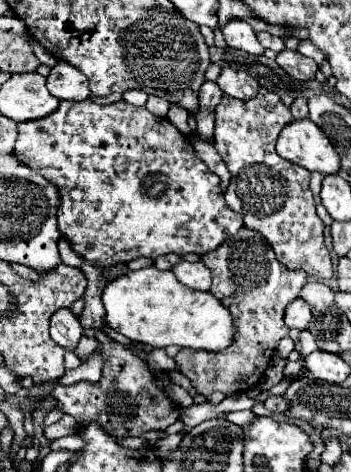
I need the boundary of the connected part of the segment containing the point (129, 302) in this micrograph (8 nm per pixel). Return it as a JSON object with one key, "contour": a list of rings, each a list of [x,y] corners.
{"contour":[[[144,267],[108,281],[102,291],[106,307],[106,325],[150,347],[190,347],[206,351],[222,351],[232,343],[234,321],[226,307],[210,291],[194,291],[182,285],[172,271]]]}

